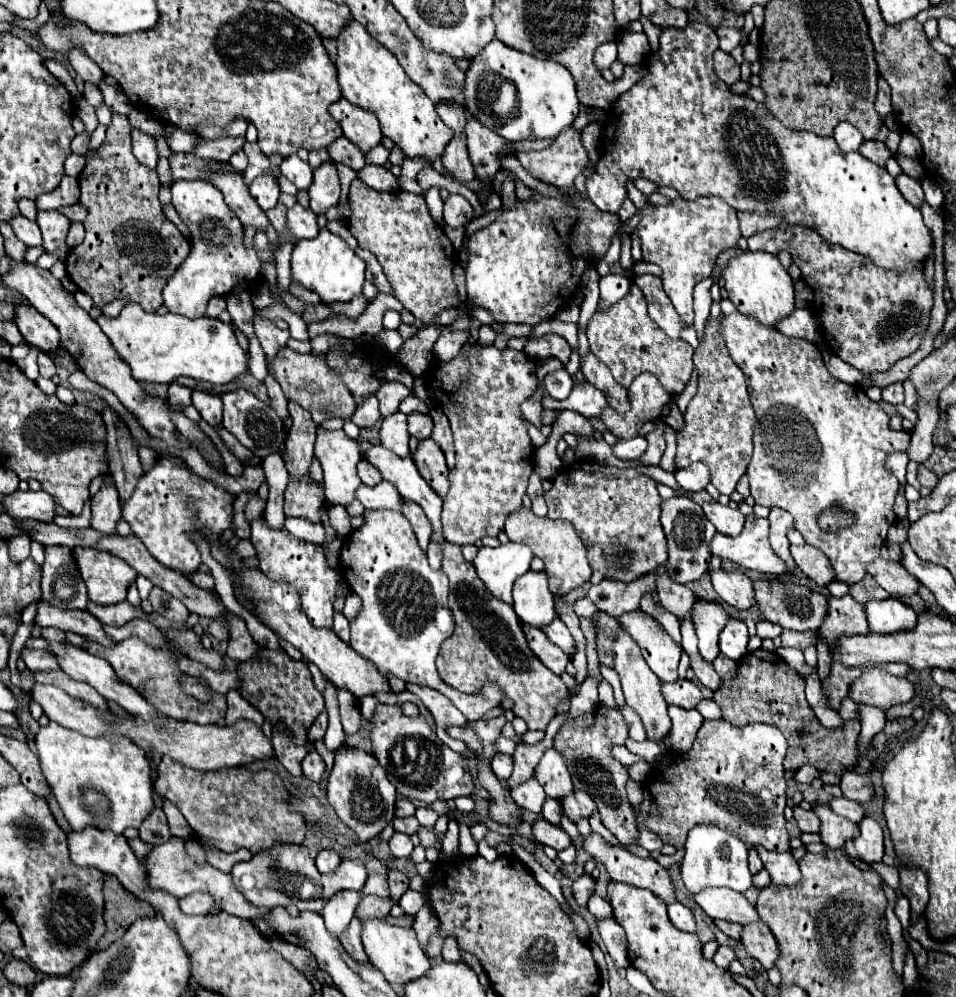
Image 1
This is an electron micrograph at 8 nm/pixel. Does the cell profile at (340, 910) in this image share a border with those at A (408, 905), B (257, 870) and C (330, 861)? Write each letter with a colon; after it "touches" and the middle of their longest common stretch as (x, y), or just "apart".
A: apart
B: touches (337, 894)
C: apart

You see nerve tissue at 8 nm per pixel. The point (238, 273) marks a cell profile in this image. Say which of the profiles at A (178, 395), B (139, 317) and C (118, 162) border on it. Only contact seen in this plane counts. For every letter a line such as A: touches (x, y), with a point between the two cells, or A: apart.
A: apart
B: touches (185, 316)
C: touches (173, 272)

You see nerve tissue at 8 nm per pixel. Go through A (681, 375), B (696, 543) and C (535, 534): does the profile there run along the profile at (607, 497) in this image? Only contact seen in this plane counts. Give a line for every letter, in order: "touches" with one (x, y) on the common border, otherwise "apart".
A: apart
B: touches (664, 531)
C: touches (577, 535)

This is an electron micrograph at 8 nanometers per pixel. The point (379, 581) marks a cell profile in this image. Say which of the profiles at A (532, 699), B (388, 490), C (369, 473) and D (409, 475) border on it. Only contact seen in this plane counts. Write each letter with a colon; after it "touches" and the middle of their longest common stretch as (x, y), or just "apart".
A: touches (446, 639)
B: touches (383, 510)
C: apart
D: touches (429, 562)

